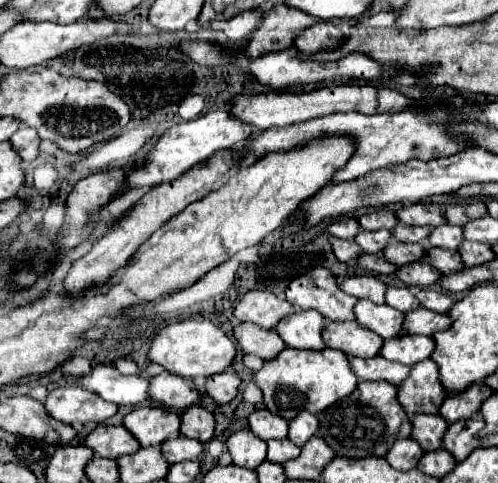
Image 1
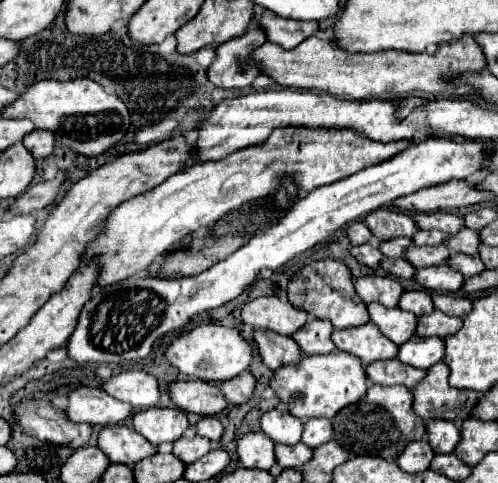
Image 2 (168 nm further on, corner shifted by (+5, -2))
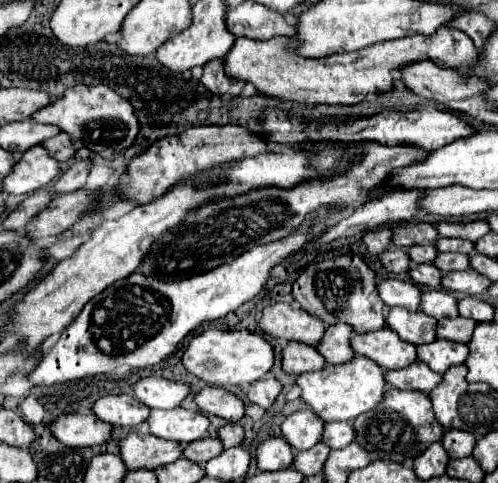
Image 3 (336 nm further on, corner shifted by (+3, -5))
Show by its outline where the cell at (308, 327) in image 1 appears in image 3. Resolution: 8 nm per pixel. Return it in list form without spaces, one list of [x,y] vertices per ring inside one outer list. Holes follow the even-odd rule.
[[[332,324],[326,328],[322,340],[316,346],[316,350],[322,354],[326,364],[342,364],[354,356],[350,348],[352,332],[354,330],[348,324]]]

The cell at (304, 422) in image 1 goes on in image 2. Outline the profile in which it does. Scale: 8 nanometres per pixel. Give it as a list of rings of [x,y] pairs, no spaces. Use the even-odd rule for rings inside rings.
[[[310,419],[304,425],[302,443],[306,443],[308,447],[324,445],[328,439],[332,439],[332,423],[328,419]]]

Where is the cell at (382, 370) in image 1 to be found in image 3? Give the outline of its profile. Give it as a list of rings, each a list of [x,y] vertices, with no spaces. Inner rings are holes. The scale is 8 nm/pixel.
[[[414,362],[400,370],[386,370],[384,380],[398,390],[420,390],[420,392],[428,394],[434,386],[440,384],[442,376],[436,372],[430,372],[430,368],[426,368],[426,364]]]

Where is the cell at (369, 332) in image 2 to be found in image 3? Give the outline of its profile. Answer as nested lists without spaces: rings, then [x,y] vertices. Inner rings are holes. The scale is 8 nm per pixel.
[[[382,328],[368,334],[352,334],[350,346],[356,354],[374,360],[384,370],[406,368],[408,364],[416,362],[414,344],[406,344],[390,328]]]

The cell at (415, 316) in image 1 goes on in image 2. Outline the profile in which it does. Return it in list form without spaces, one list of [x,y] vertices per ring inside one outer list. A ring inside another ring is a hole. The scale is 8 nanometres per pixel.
[[[434,311],[430,315],[422,315],[418,319],[416,333],[420,337],[448,337],[456,333],[462,325],[462,317],[450,317],[446,313]]]

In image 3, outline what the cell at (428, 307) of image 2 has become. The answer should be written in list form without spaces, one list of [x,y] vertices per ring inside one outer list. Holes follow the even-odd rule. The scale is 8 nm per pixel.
[[[430,290],[430,292],[422,294],[422,298],[420,298],[420,310],[426,312],[428,316],[436,318],[436,320],[454,318],[454,316],[458,316],[456,302],[458,302],[456,296],[450,294],[450,292]]]

